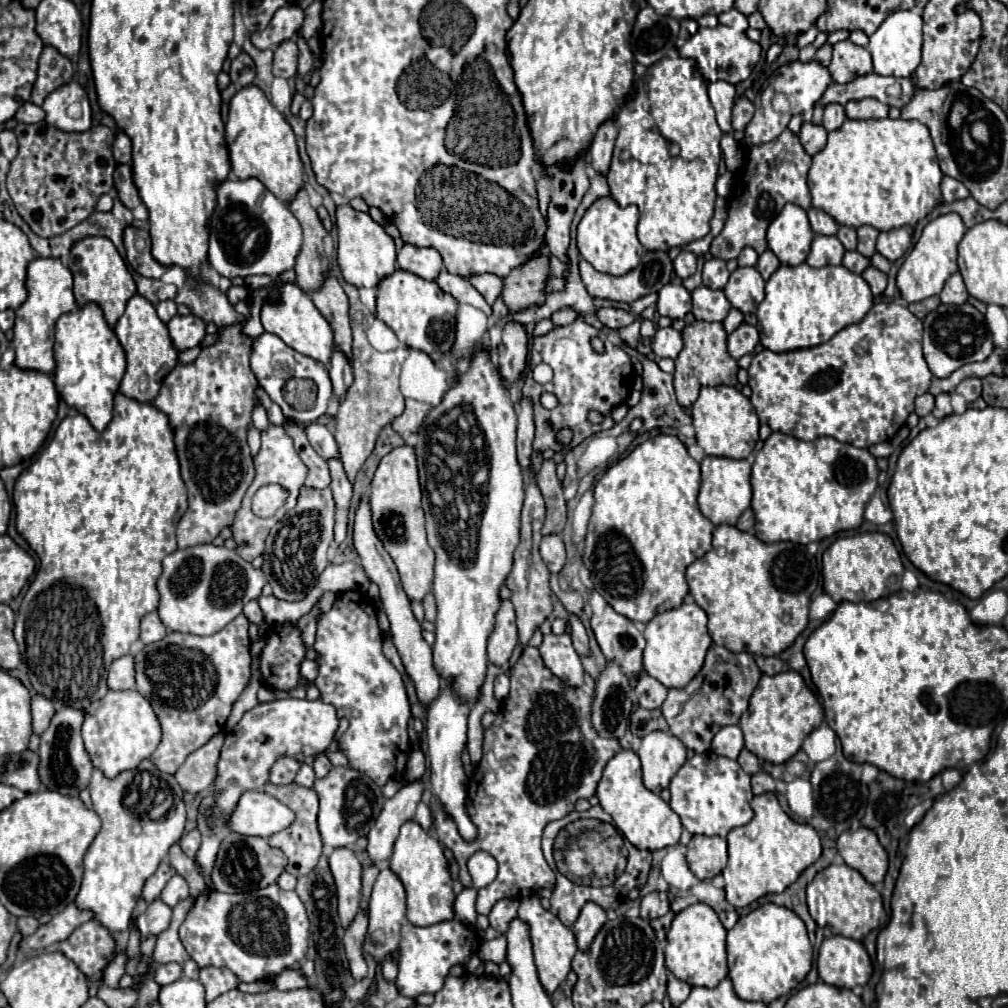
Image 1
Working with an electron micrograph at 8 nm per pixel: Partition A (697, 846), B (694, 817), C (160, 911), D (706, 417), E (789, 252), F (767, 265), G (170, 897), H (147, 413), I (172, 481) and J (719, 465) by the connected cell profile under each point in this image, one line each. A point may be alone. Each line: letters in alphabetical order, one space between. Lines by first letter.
A
B
C
D
E
F
G
H I
J

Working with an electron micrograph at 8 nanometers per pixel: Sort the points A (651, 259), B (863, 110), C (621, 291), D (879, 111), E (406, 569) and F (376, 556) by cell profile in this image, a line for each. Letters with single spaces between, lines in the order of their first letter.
A C
B D
E
F

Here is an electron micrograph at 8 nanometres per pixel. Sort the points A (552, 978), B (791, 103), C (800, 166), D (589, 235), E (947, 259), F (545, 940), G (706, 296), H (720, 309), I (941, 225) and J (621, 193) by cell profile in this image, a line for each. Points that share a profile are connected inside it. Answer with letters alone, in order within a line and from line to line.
A F
B
C
D
E I
G H
J

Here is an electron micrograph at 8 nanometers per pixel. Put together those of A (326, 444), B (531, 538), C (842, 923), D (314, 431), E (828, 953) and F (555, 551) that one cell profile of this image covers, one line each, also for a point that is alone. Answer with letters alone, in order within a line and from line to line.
A D
B
C
E
F

